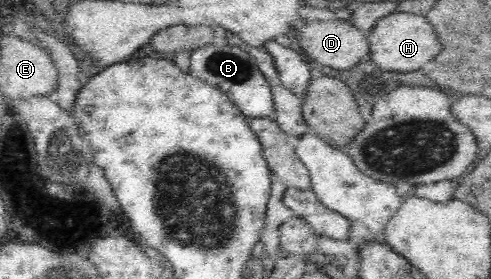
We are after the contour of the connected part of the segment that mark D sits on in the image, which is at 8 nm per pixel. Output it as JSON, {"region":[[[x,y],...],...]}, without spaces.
{"region":[[[339,17],[329,21],[305,21],[301,29],[294,31],[300,51],[314,64],[329,66],[332,69],[351,69],[369,53],[369,40],[366,33],[355,27],[351,21]]]}

